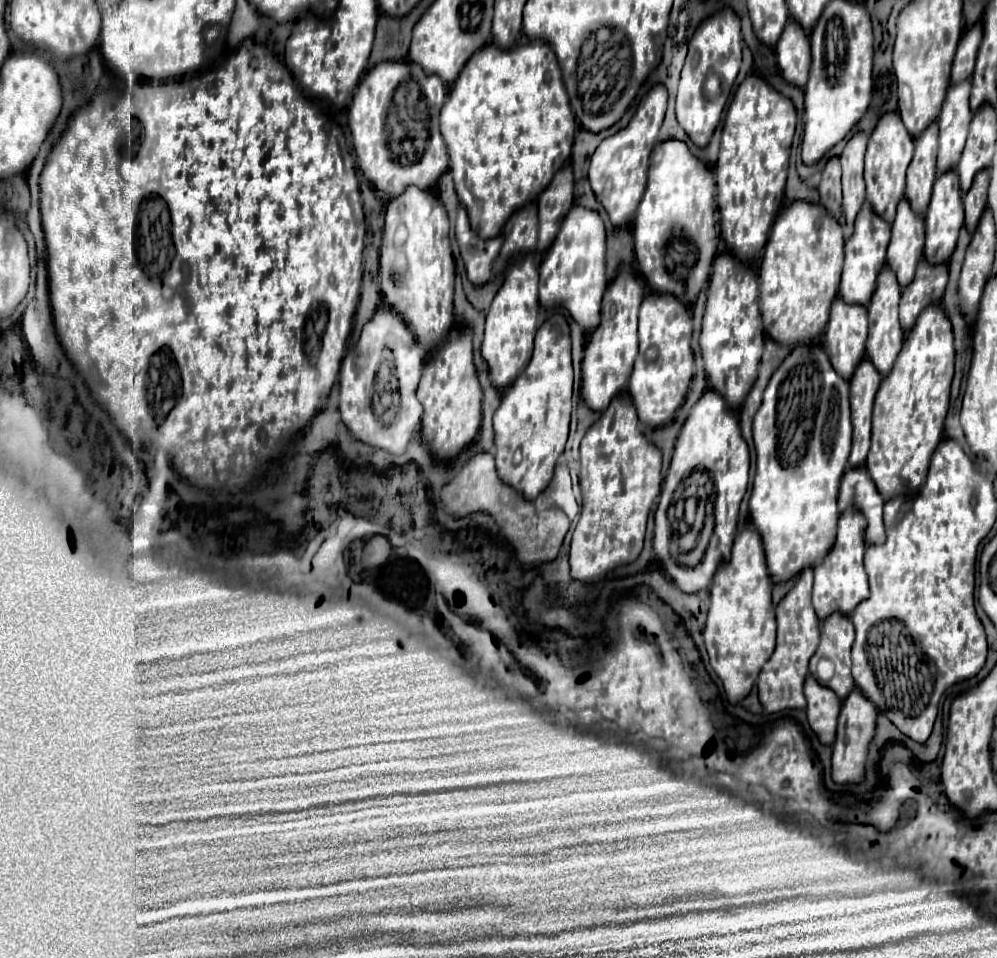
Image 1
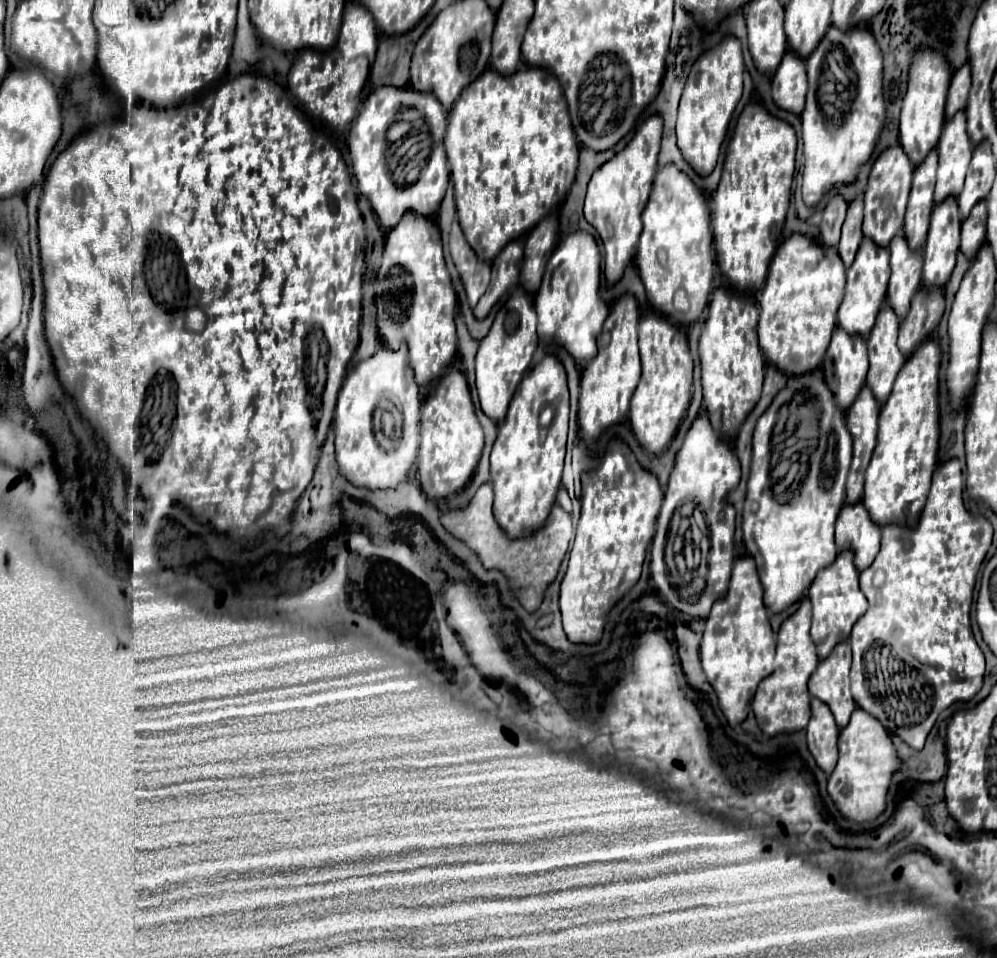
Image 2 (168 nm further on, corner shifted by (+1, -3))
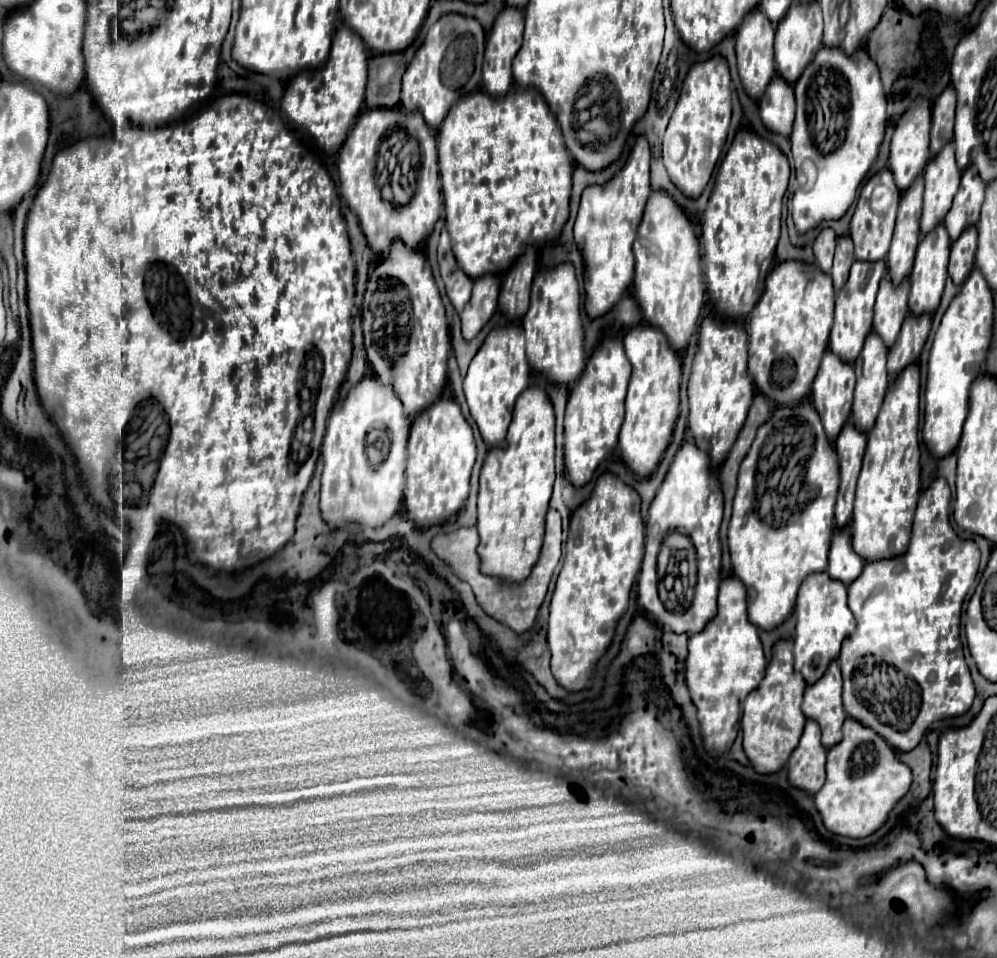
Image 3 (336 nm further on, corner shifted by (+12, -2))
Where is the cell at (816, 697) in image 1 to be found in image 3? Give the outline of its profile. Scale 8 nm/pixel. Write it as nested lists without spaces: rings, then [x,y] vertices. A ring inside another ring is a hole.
[[[808,719],[800,743],[788,759],[790,783],[808,793],[816,793],[826,779],[826,747],[820,739],[820,725],[814,719]]]

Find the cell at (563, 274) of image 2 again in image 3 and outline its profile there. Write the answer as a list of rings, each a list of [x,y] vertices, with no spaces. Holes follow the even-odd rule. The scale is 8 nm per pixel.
[[[560,263],[534,277],[530,309],[522,319],[528,363],[560,385],[574,383],[584,369],[584,327],[580,315],[580,287],[572,263]]]

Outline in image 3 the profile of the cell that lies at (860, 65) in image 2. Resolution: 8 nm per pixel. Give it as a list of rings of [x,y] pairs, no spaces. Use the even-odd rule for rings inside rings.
[[[822,45],[794,83],[794,91],[796,121],[790,143],[800,185],[792,197],[792,219],[796,229],[804,233],[826,219],[840,219],[848,211],[856,199],[858,183],[866,177],[878,155],[888,115],[878,67],[864,49],[846,55],[838,47]],[[840,143],[842,149],[836,149]],[[804,159],[812,159],[816,165],[814,185],[806,185],[802,171]]]

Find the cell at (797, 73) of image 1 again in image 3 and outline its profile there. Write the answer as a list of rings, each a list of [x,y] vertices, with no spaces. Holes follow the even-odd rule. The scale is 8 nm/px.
[[[776,75],[760,101],[760,117],[764,125],[782,135],[790,135],[794,123],[794,87]]]

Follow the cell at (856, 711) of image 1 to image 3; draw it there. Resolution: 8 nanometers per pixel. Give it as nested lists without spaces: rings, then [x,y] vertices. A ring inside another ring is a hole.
[[[846,719],[842,741],[828,749],[826,783],[814,795],[814,803],[828,831],[844,837],[866,837],[886,821],[890,809],[904,797],[912,783],[908,765],[898,761],[894,749],[870,727]]]

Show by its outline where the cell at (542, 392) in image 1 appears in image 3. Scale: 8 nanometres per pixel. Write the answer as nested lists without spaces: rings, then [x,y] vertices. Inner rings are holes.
[[[530,385],[524,393],[520,393],[514,405],[512,423],[510,423],[504,445],[490,447],[488,457],[480,471],[478,553],[482,559],[482,573],[496,575],[504,581],[522,581],[528,577],[542,547],[544,517],[548,511],[552,485],[554,485],[554,409],[546,391],[540,389],[538,385]]]

